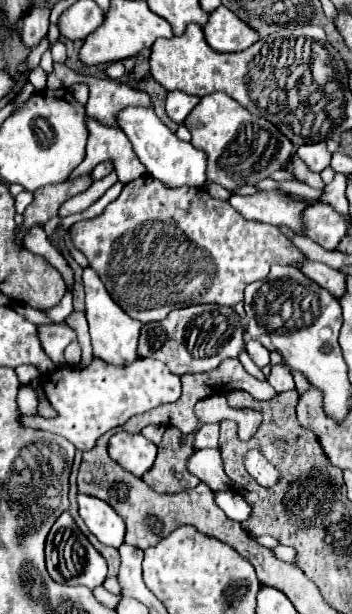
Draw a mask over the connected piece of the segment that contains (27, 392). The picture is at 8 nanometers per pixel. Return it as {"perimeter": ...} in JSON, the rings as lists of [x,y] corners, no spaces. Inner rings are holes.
{"perimeter":[[[30,384],[20,385],[17,394],[17,404],[22,414],[28,416],[37,414],[38,397]]]}

